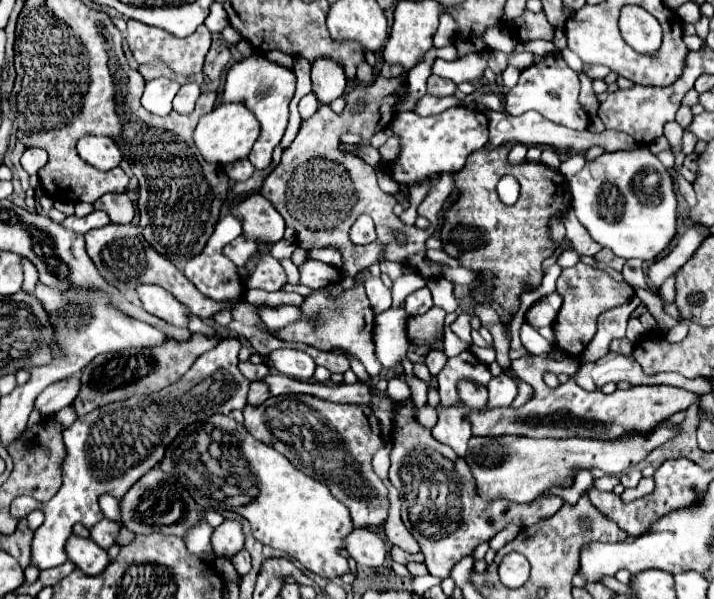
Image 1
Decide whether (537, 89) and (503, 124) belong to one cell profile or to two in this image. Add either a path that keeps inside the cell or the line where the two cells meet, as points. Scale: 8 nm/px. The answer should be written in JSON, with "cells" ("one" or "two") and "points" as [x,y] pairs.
{"cells":"two","points":[[506,112],[513,116],[520,116],[534,110],[540,113],[544,119],[548,119],[548,121],[558,125]]}

